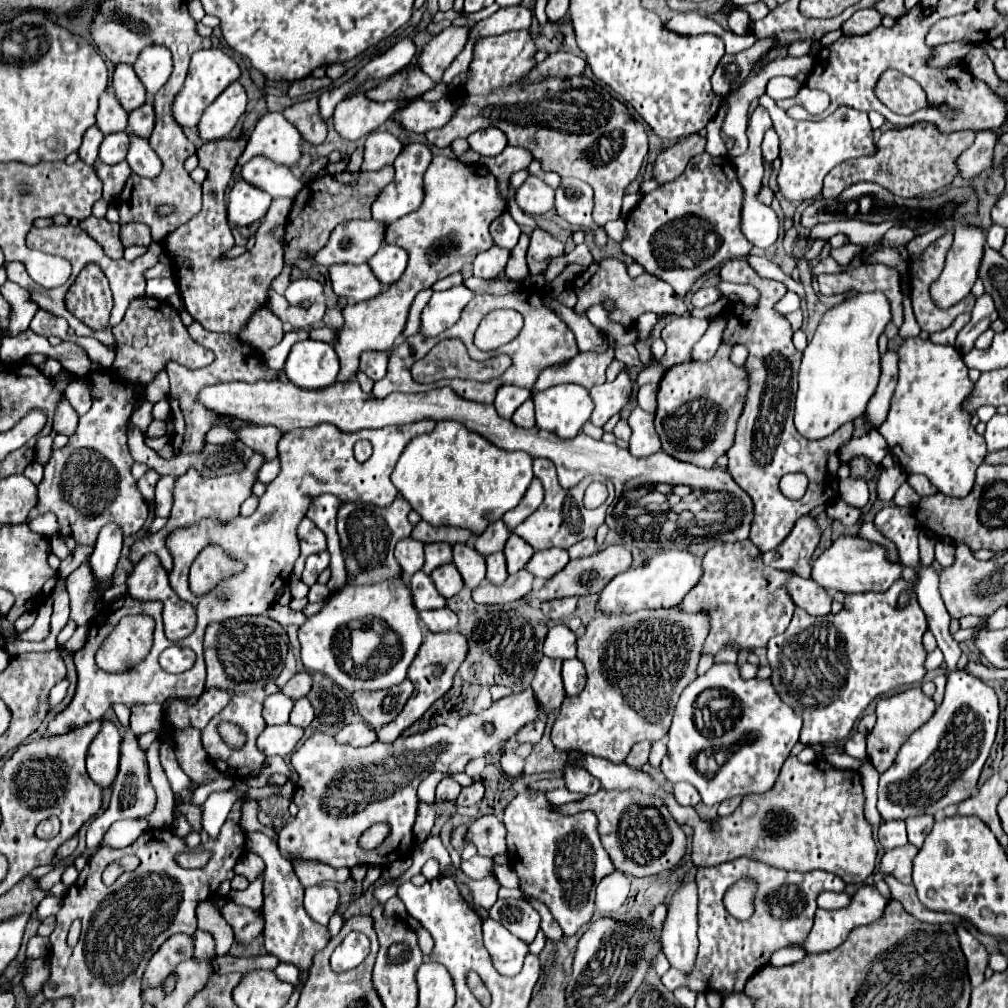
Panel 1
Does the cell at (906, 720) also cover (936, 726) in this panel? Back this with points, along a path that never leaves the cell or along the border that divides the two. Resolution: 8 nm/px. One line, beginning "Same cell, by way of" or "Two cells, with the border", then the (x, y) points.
Two cells, with the border (880, 773), (887, 772), (888, 768), (893, 766), (900, 748), (918, 728), (921, 728), (932, 718), (937, 710), (937, 705)

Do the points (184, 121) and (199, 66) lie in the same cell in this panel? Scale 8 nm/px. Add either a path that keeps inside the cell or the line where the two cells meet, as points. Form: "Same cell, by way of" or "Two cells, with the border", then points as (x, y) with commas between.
Same cell, by way of (187, 118)

